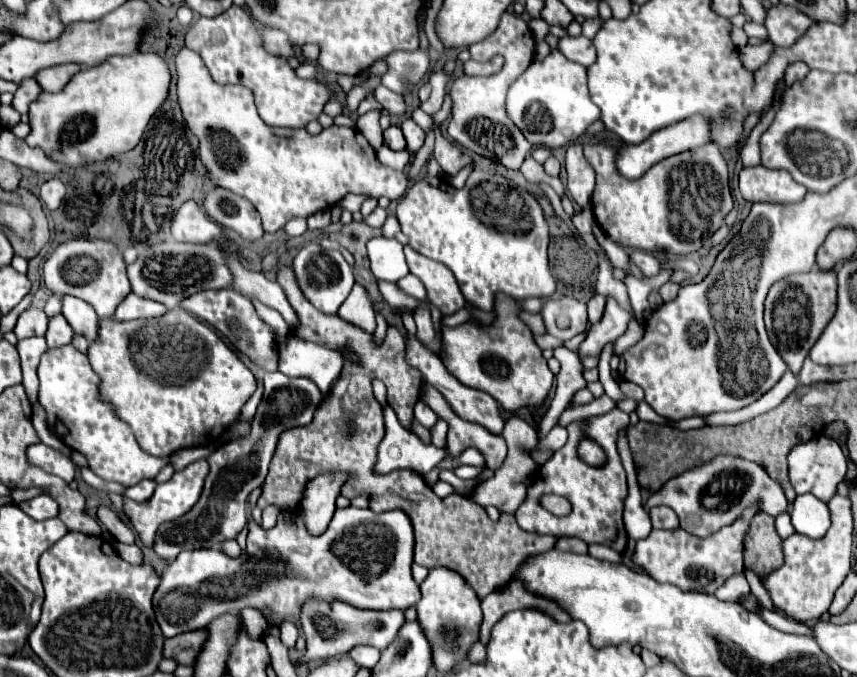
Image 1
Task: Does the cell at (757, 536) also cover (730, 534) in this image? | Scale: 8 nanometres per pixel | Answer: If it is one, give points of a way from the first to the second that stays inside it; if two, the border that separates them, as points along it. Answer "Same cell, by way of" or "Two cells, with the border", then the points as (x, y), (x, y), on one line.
Two cells, with the border (744, 568), (744, 556), (746, 555), (747, 548), (745, 539), (750, 533), (751, 523), (755, 515), (761, 513)

